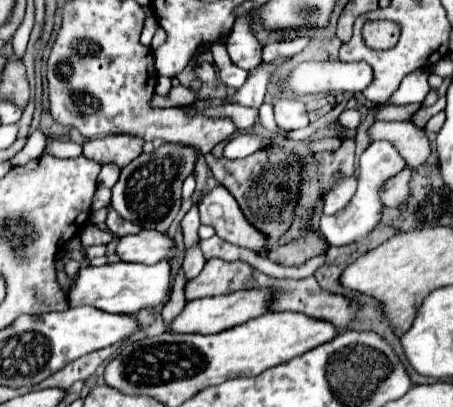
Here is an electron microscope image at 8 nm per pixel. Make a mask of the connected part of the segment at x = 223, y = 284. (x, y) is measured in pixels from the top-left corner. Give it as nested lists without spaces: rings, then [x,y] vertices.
[[[212,258],[206,262],[200,276],[196,276],[194,280],[190,280],[186,284],[186,300],[230,294],[230,292],[236,292],[242,288],[258,288],[258,286],[254,286],[254,280],[244,280],[244,274],[248,274],[248,272],[244,270],[240,274],[236,262],[230,264],[230,268],[228,268],[228,262],[222,262],[220,258]]]

